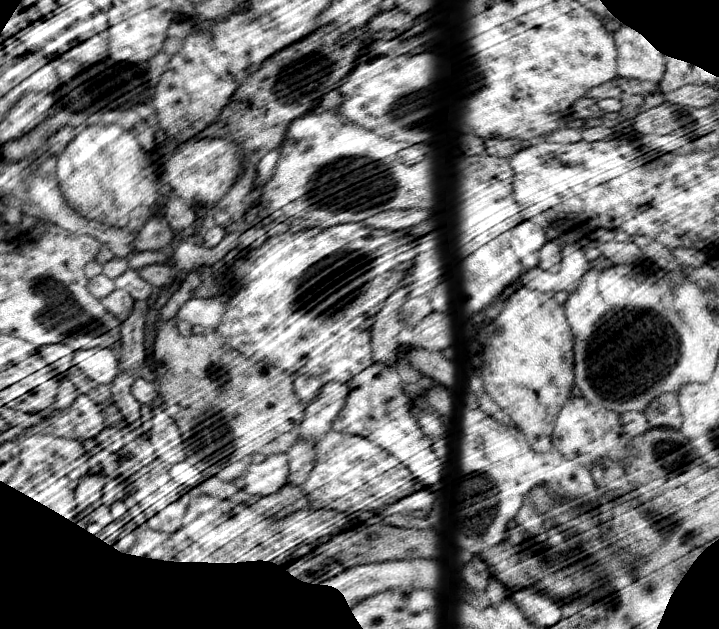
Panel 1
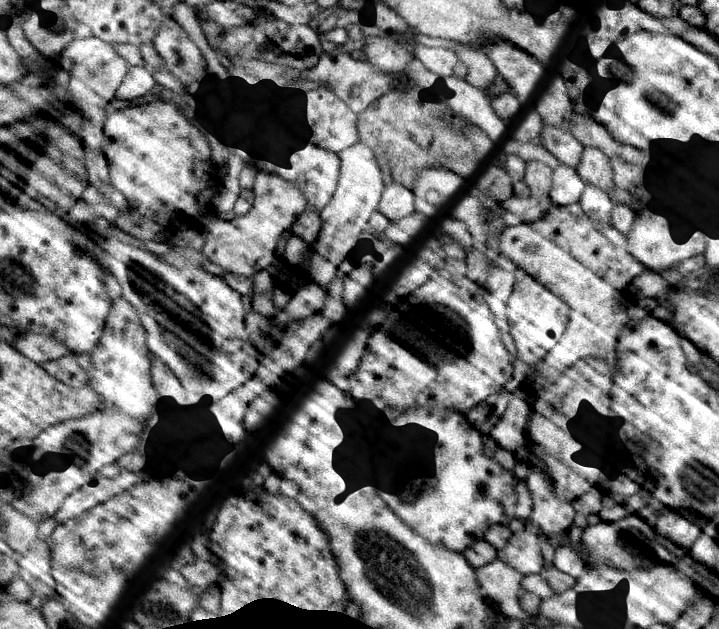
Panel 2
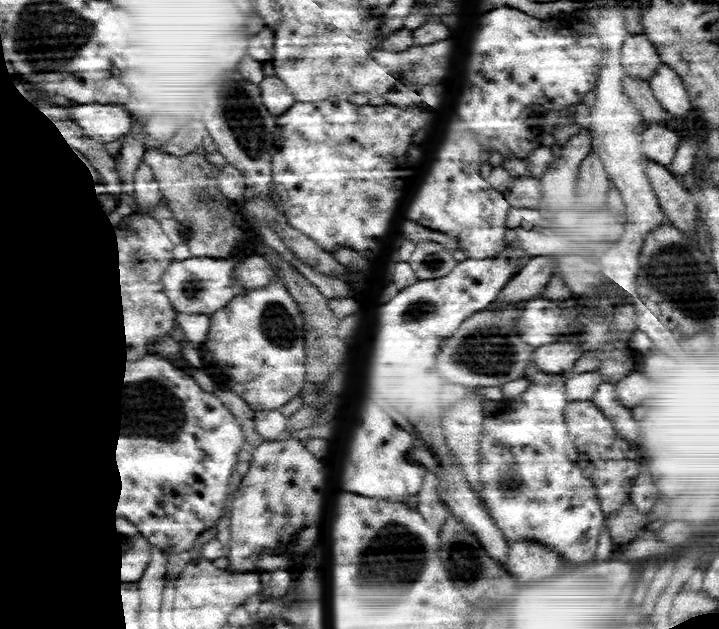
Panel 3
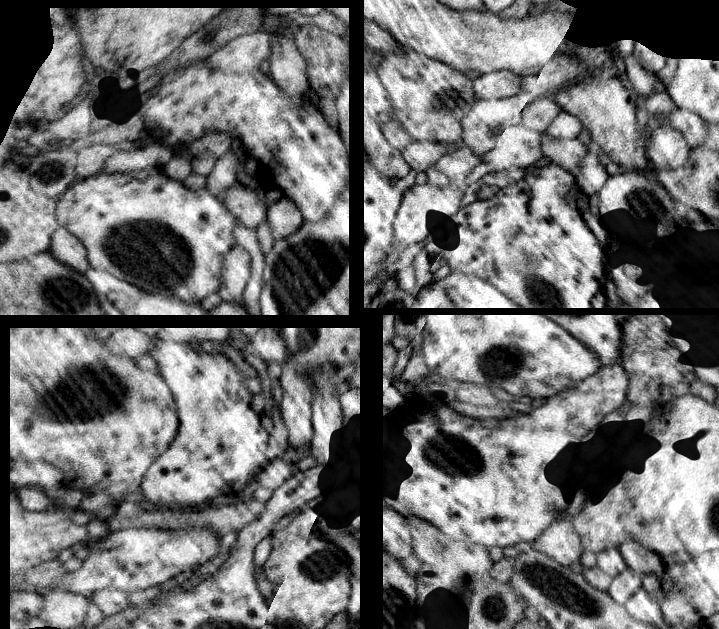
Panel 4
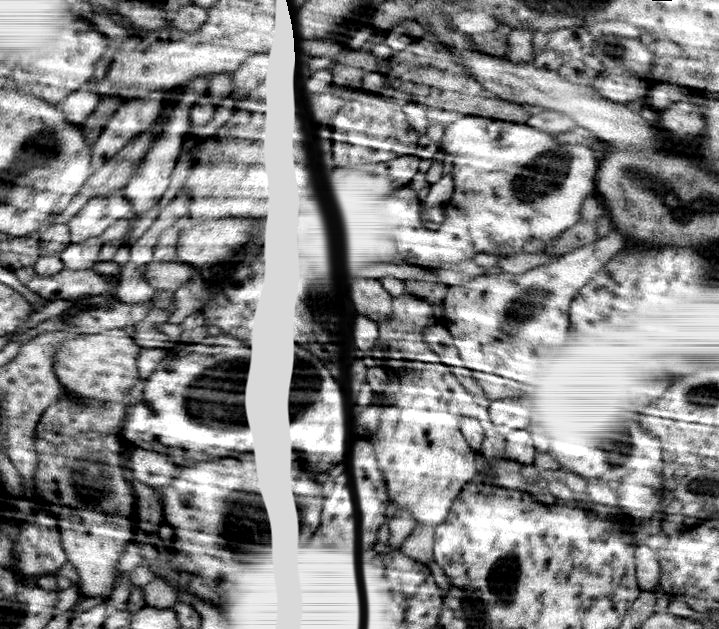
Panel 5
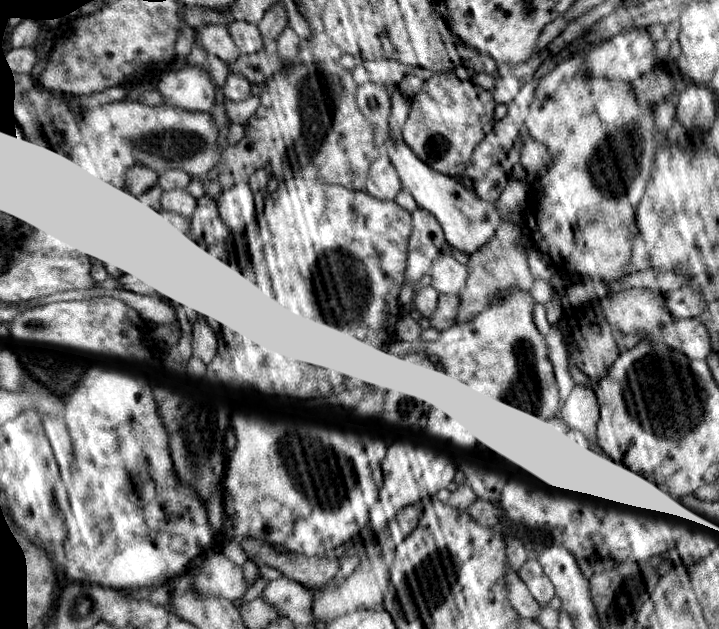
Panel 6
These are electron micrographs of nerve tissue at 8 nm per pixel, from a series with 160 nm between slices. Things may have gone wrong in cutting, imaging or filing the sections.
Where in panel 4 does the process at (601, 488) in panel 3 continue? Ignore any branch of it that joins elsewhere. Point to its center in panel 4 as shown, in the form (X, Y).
(250, 207)

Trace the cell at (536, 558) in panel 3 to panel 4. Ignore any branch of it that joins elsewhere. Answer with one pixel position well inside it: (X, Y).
(67, 247)

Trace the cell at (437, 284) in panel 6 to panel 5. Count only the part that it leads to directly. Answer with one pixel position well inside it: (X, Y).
(370, 300)

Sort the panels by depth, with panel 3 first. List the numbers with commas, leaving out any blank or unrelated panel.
3, 4, 6, 1, 5, 2

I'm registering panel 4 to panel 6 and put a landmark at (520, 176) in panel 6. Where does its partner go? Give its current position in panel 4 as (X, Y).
(261, 495)

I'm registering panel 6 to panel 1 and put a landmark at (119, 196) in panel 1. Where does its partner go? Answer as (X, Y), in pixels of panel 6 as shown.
(86, 331)

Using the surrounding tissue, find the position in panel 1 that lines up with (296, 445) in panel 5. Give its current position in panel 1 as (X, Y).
(419, 154)

